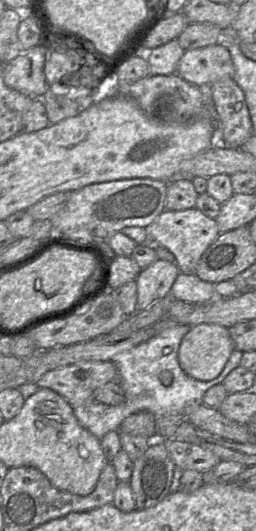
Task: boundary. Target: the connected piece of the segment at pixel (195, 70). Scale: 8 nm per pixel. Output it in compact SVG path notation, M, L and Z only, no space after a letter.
M217 43L186 50L179 60L176 74L189 83L208 87L223 77L234 78L234 65L228 49Z

